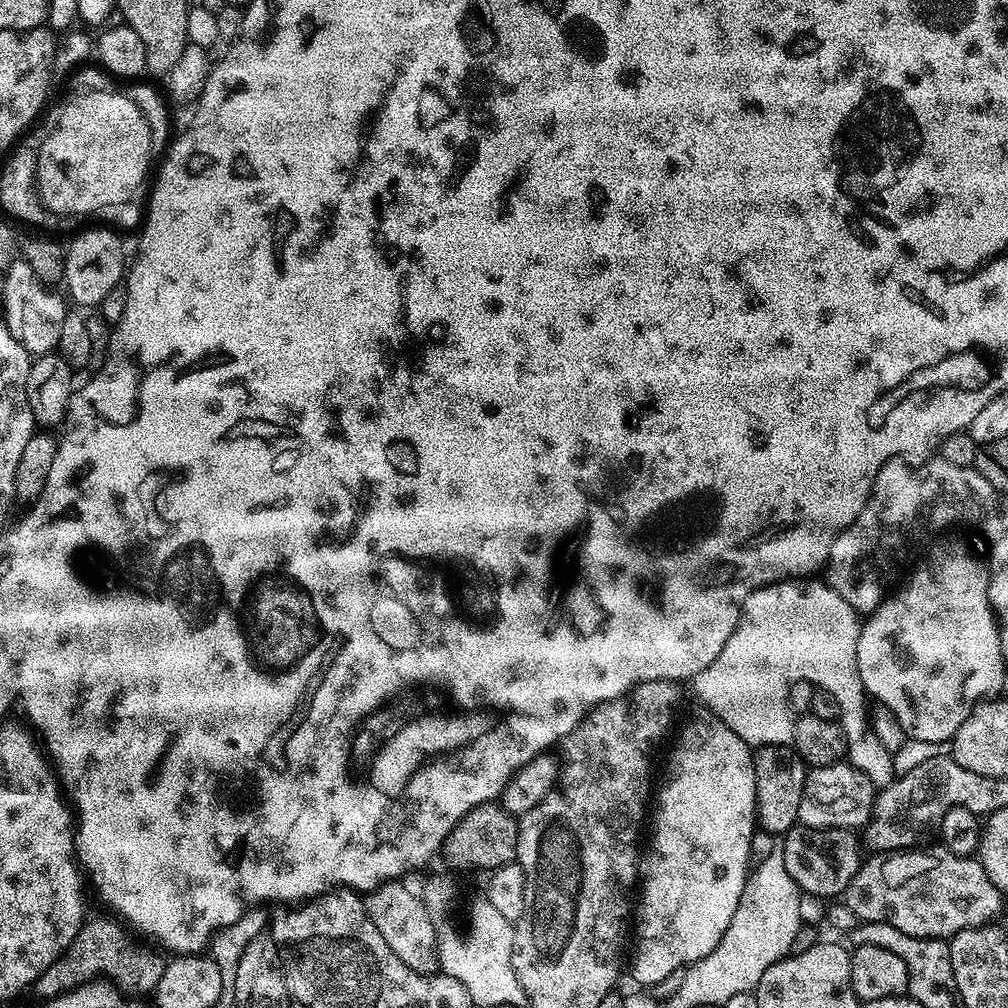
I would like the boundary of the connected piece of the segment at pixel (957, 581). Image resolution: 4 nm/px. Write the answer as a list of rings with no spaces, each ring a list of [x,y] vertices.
[[[944,540],[934,545],[912,577],[897,592],[895,589],[885,596],[861,623],[857,660],[862,686],[901,724],[905,737],[922,742],[951,741],[977,703],[995,697],[1003,686],[1006,657],[1002,654],[1001,628],[988,597],[988,573],[987,563],[968,552],[966,541]]]

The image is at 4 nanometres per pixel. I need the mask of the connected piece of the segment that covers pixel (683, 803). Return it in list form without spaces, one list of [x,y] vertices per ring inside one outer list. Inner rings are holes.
[[[711,714],[696,716],[693,720],[688,720],[680,728],[680,733],[676,736],[676,741],[672,744],[672,749],[668,752],[668,761],[664,764],[664,772],[668,777],[664,780],[664,785],[660,788],[660,793],[656,796],[656,817],[652,820],[652,841],[648,844],[648,853],[643,853],[638,864],[638,900],[640,905],[634,908],[634,932],[640,939],[640,945],[636,948],[636,953],[632,956],[632,976],[640,984],[655,984],[660,986],[664,981],[669,981],[681,970],[687,969],[690,964],[697,964],[706,954],[718,946],[722,934],[730,926],[730,918],[734,918],[734,910],[738,910],[738,902],[742,898],[744,884],[748,880],[750,871],[750,861],[752,851],[750,850],[750,838],[753,832],[757,831],[758,821],[756,818],[756,779],[754,778],[754,766],[752,758],[753,749],[730,726],[726,726],[721,720],[717,720]]]

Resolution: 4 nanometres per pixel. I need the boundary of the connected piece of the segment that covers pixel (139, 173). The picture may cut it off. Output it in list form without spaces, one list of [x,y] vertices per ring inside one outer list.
[[[122,91],[119,96],[94,95],[78,100],[69,105],[63,105],[60,108],[60,117],[56,120],[56,129],[45,138],[41,144],[38,144],[37,151],[37,176],[36,188],[39,191],[40,201],[46,209],[56,213],[60,218],[65,216],[74,216],[74,218],[84,218],[84,210],[90,208],[99,208],[100,205],[112,203],[113,206],[125,201],[128,193],[141,191],[140,183],[144,180],[144,175],[148,172],[148,163],[154,157],[154,151],[151,146],[150,126],[147,125],[146,118],[143,117],[142,110],[138,108]]]

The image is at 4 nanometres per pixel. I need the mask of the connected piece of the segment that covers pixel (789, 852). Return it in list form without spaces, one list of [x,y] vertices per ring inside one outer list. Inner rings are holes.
[[[797,823],[782,836],[782,851],[786,870],[799,886],[801,893],[819,898],[839,897],[850,886],[854,874],[858,874],[862,863],[857,833],[851,828],[808,828]]]

